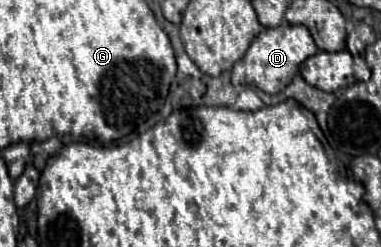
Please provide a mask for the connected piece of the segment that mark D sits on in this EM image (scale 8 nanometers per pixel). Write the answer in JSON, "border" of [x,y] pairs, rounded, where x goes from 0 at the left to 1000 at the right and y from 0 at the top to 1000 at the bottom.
{"border":[[[756,97],[756,105],[730,105],[730,113],[688,113],[688,130],[656,178],[646,227],[614,259],[609,340],[614,348],[667,340],[682,364],[693,364],[698,381],[730,381],[761,340],[766,308],[782,291],[782,267],[829,211],[835,194],[814,130],[803,121],[803,105]]]}

